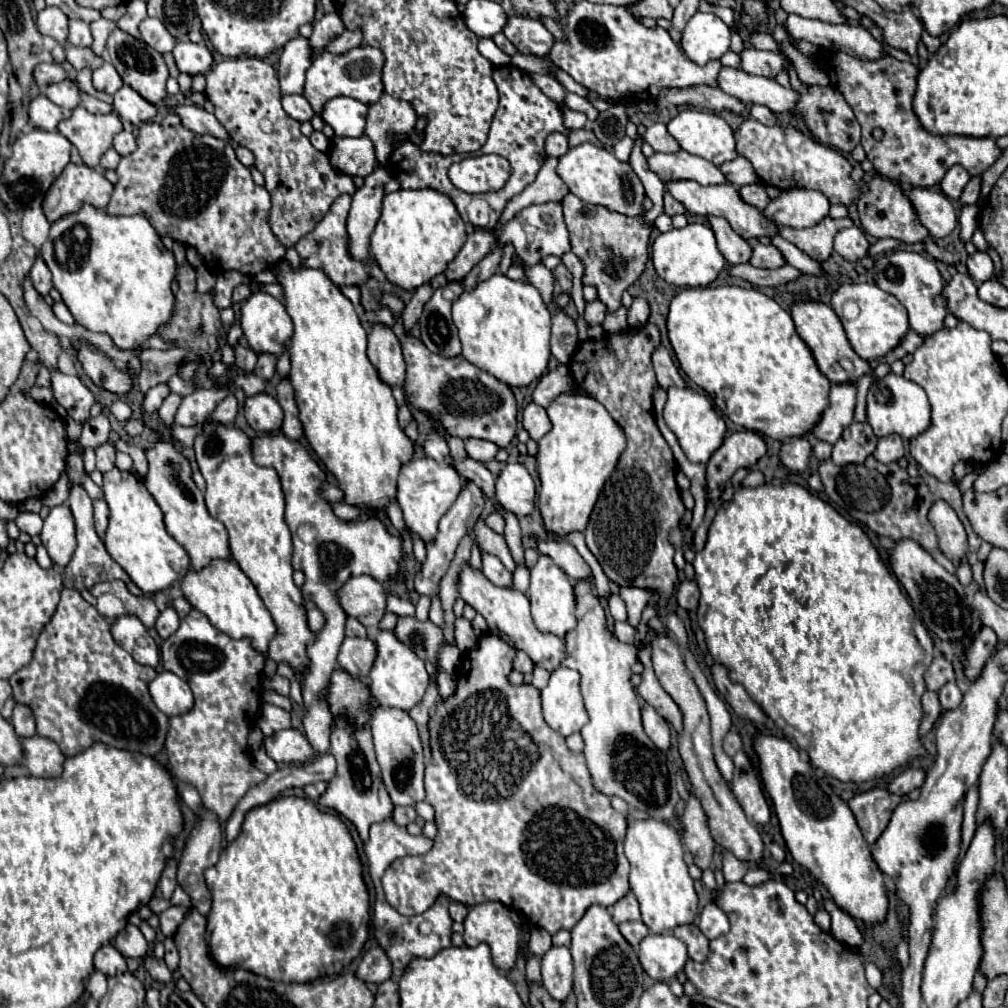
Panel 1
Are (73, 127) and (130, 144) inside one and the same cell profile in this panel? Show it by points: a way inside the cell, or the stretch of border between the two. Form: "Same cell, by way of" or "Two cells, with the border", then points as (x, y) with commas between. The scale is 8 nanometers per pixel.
Two cells, with the border (113, 147), (114, 136), (118, 134), (118, 132), (121, 132), (125, 127)

